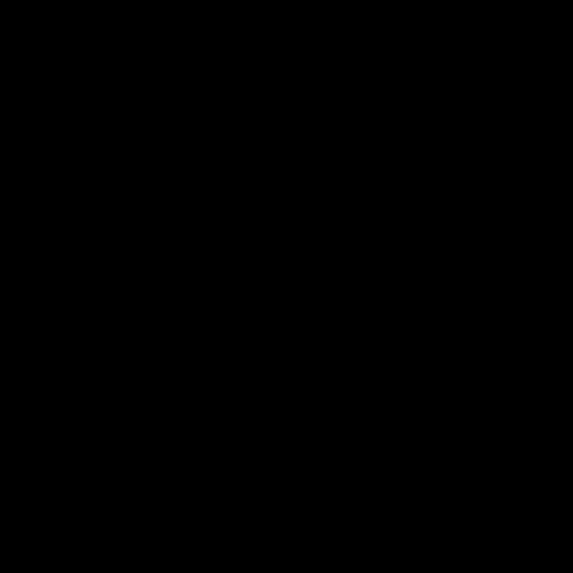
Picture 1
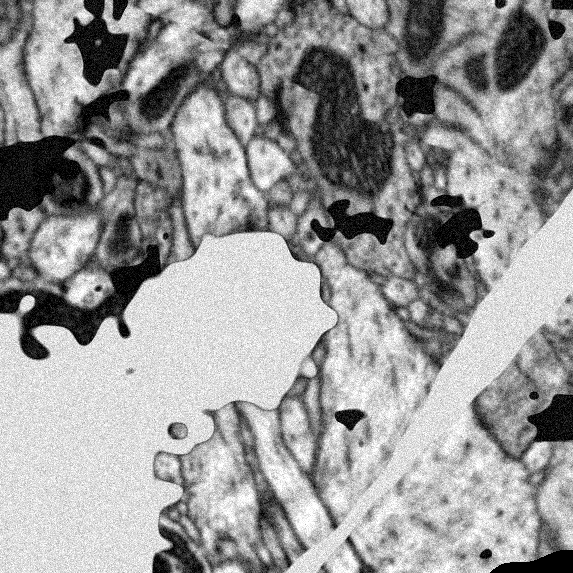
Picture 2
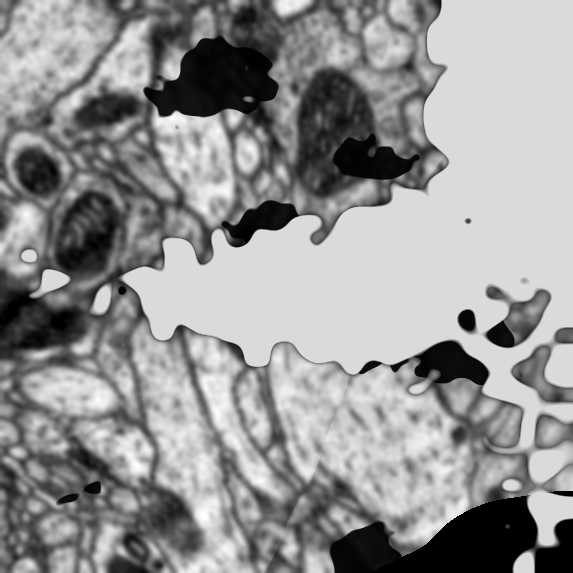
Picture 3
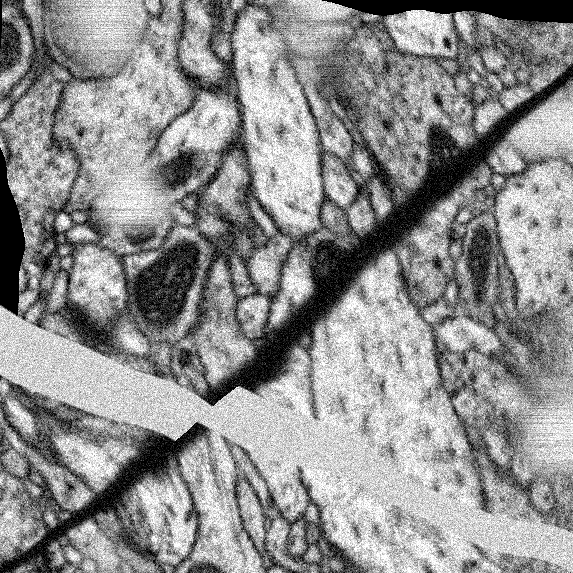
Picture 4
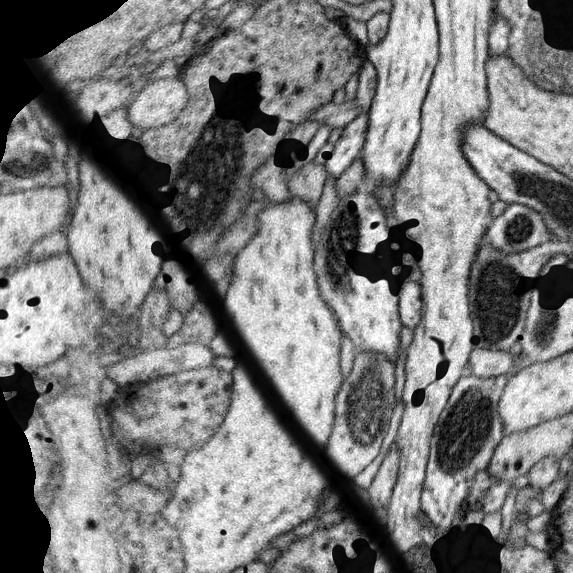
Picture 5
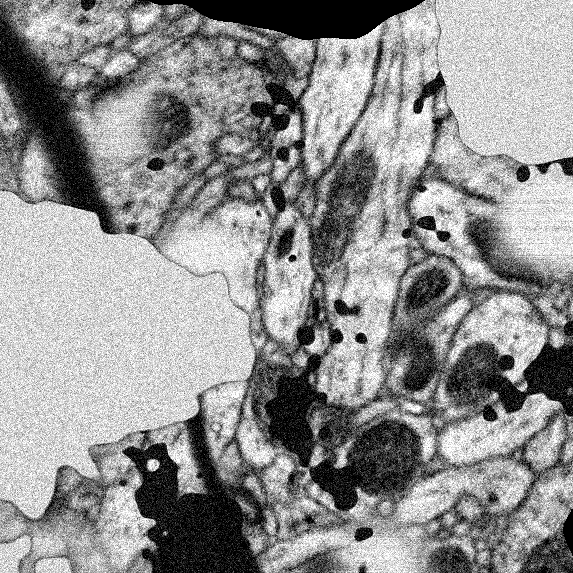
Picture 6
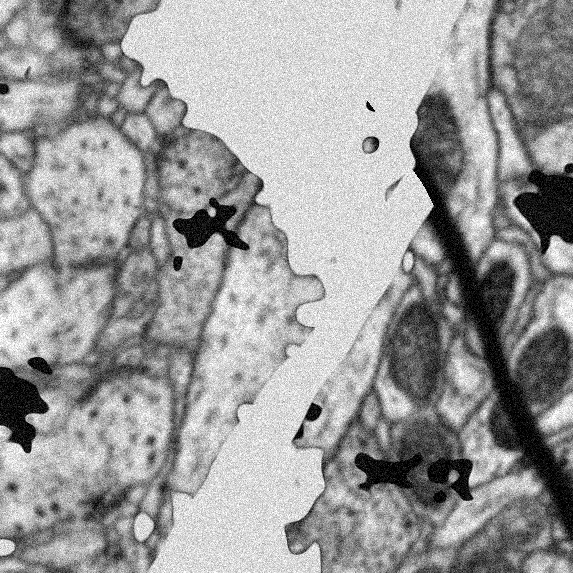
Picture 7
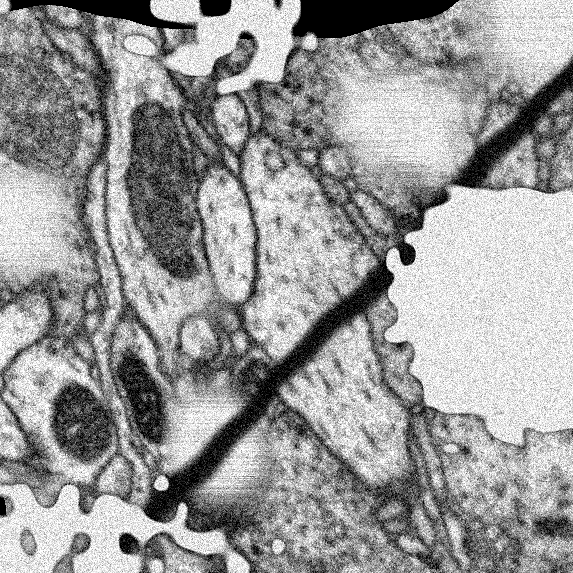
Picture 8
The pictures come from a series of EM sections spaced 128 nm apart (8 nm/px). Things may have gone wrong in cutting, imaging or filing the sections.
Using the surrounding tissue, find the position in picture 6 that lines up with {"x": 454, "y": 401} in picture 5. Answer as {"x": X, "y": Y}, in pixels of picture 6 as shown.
{"x": 371, "y": 432}

